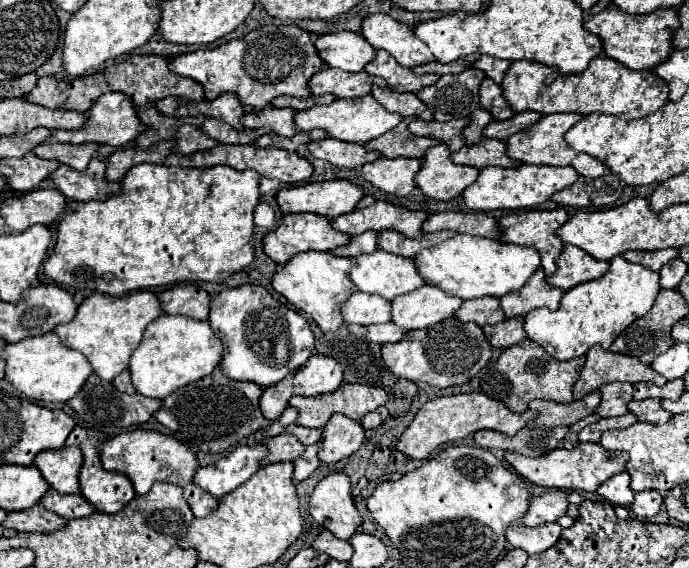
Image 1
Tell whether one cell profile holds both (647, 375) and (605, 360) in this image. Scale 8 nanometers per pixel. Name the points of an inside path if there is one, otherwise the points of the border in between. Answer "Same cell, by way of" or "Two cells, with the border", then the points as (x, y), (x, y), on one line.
Same cell, by way of (626, 369)

